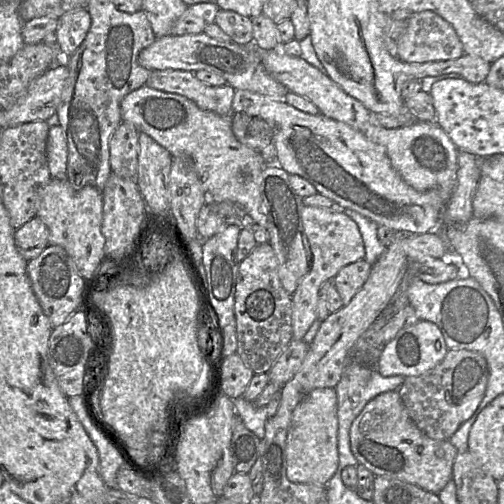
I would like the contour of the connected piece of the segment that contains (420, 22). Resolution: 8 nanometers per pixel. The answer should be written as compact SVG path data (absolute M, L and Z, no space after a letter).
M426 10L413 13L398 41L398 59L406 63L447 61L461 57L463 45L453 26L438 14Z

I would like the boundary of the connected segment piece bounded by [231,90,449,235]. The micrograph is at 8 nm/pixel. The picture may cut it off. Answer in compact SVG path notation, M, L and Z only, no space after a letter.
M235 90L231 115L238 112L269 123L276 132L276 160L279 166L289 174L308 180L319 194L344 209L354 210L398 235L441 233L448 194L412 188L394 169L385 148L360 131L320 113L312 115L300 111L284 99L271 99L249 90Z

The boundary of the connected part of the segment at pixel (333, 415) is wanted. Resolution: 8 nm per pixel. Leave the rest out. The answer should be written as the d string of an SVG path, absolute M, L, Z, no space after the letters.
M316 388L293 410L286 439L286 474L294 483L325 486L338 467L337 395L334 388Z

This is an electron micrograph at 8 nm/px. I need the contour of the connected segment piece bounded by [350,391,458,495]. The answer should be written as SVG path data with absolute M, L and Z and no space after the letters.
M387 391L370 400L353 420L350 428L351 451L359 464L375 476L395 478L437 494L452 480L453 463L458 450L448 440L435 440L425 435L410 418L398 391Z

